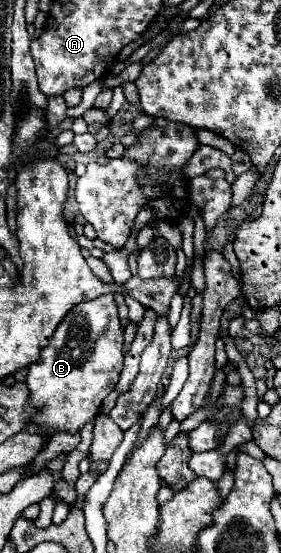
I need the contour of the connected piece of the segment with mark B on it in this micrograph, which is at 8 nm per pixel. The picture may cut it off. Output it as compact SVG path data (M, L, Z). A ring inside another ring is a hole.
M113 294L81 302L67 312L59 322L51 344L45 346L41 358L29 366L27 376L29 402L33 402L33 408L41 418L39 434L45 436L45 442L59 432L79 434L79 430L99 414L103 400L117 384L123 370L123 358L123 324Z

